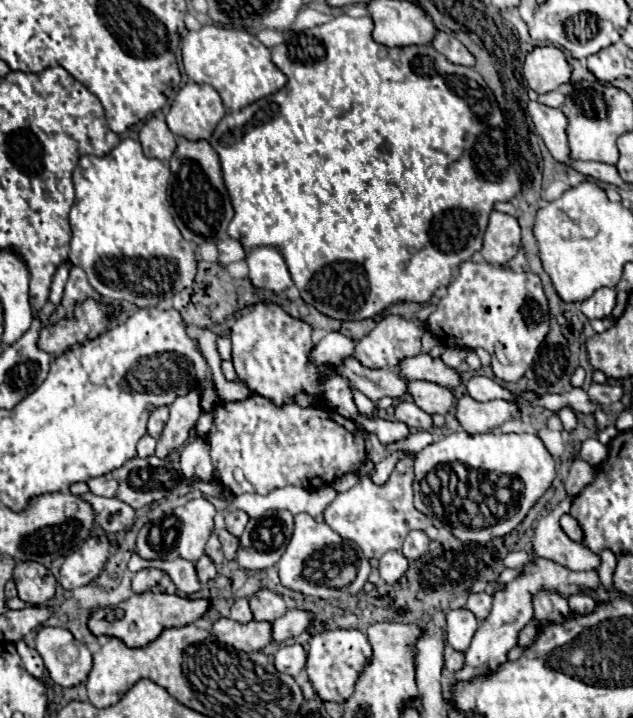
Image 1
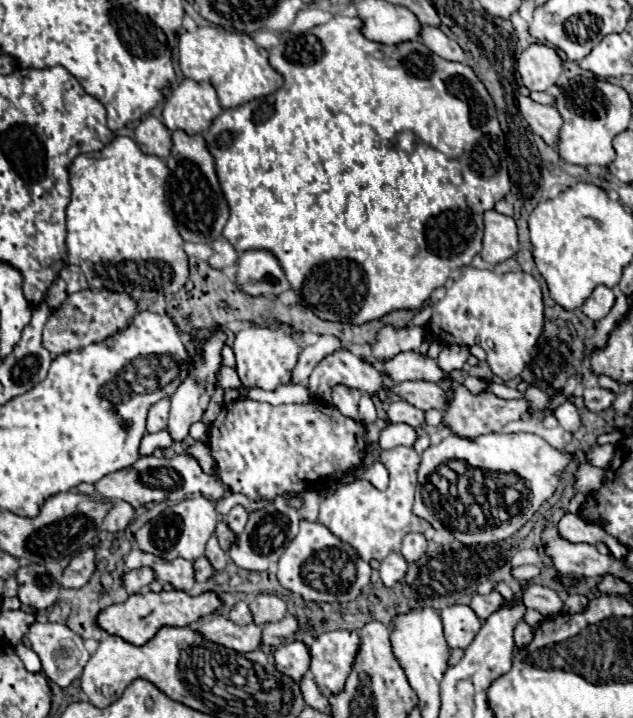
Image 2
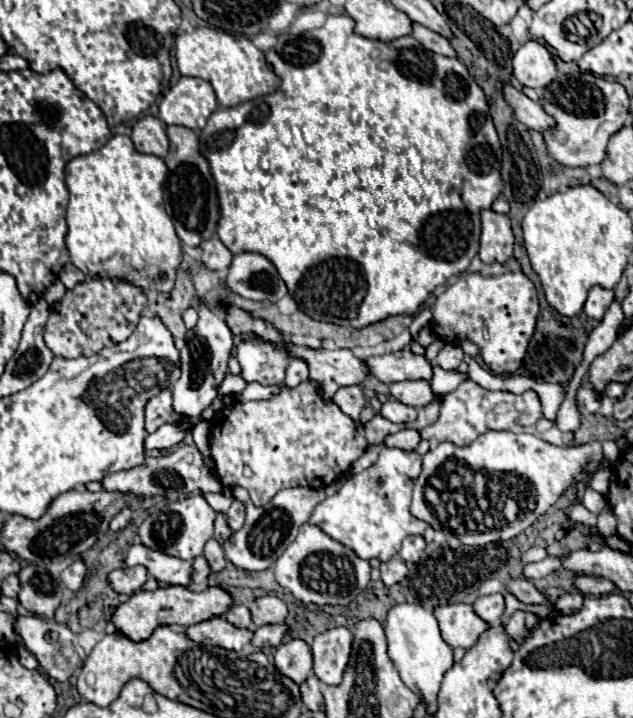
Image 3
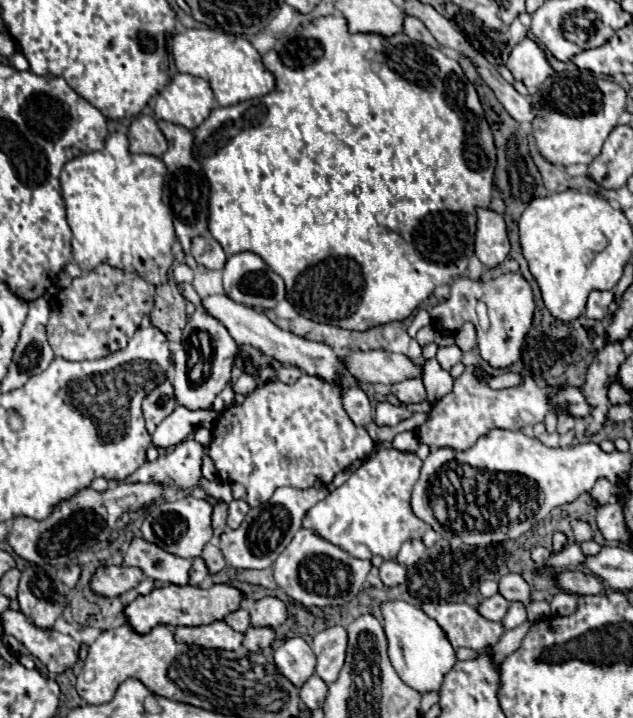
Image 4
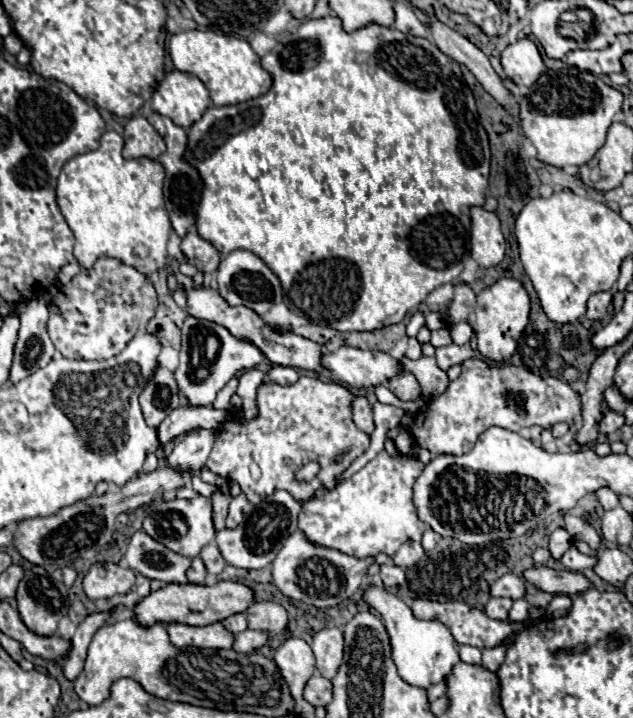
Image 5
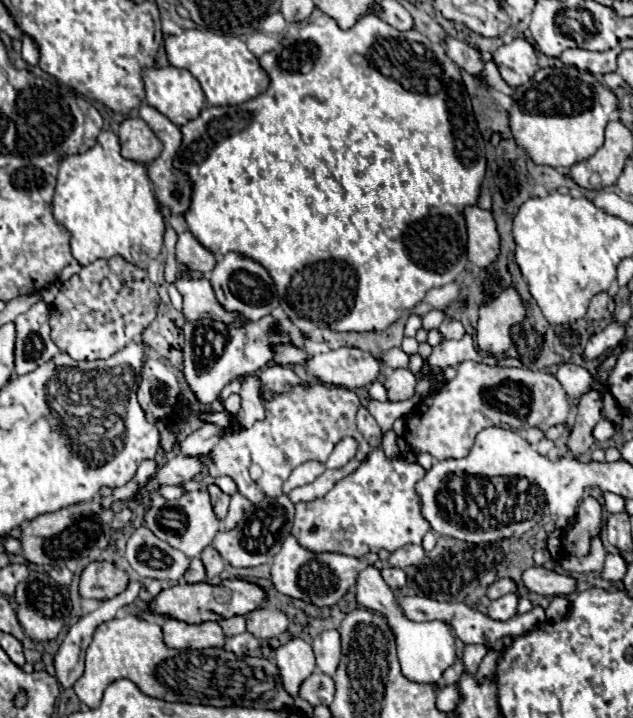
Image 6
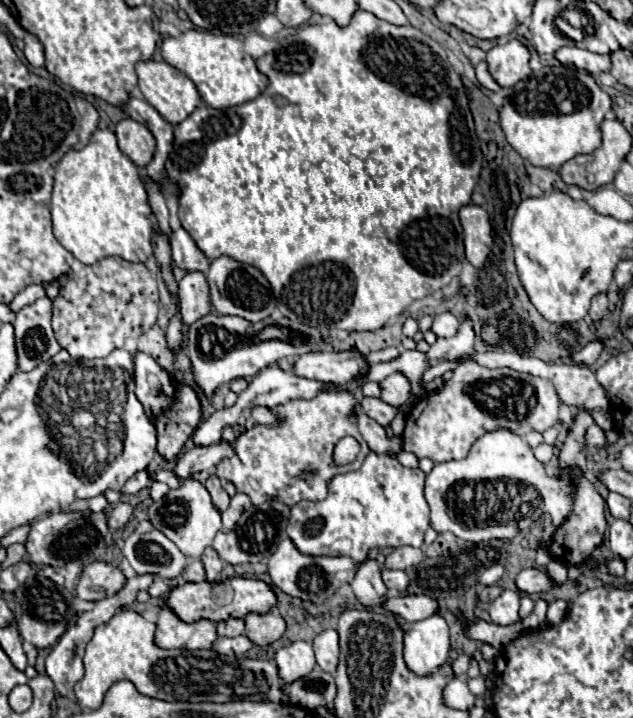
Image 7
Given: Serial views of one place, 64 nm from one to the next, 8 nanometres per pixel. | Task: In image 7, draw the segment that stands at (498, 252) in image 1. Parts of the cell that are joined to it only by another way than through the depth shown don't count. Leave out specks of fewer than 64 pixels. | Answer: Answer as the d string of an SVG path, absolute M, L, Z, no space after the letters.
M468 204L460 210L460 220L464 228L466 258L472 266L482 268L488 262L488 256L492 254L492 244L494 244L490 216L484 208Z

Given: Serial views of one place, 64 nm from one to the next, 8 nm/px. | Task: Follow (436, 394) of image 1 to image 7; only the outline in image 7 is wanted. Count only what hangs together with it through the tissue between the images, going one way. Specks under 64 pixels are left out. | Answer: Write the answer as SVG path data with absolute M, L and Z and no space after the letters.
M394 372L388 378L384 378L380 382L380 388L382 388L382 400L392 406L400 406L408 402L412 396L410 380L402 372Z

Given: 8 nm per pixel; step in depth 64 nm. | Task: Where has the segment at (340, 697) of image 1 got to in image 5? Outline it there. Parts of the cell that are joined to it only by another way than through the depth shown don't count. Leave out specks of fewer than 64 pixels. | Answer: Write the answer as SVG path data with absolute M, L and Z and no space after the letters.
M326 628L314 634L312 650L316 656L316 668L318 672L332 680L342 664L344 656L344 632L340 628Z

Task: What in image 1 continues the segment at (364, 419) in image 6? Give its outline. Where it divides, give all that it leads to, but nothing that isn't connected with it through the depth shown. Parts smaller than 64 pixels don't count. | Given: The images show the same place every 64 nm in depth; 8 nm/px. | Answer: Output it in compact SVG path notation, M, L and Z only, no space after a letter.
M274 302L244 306L234 314L230 340L236 374L252 394L268 398L278 408L282 408L284 404L294 404L294 396L300 392L314 398L324 396L324 400L340 416L356 418L358 410L348 384L334 372L330 364L314 364L310 358L314 350L312 326L300 318L290 316L282 306Z

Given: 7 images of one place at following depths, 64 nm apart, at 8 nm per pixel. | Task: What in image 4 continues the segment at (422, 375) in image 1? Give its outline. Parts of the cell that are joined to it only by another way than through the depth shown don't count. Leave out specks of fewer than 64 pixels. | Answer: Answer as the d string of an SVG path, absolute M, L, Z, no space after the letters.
M384 350L350 352L344 356L346 370L362 382L396 384L408 378L422 378L422 362L414 362L404 354L392 354Z

